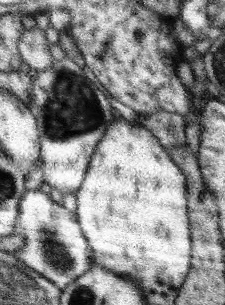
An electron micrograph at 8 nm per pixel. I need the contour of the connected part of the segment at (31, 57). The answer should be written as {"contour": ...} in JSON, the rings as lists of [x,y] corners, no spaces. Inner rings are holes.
{"contour":[[[35,26],[23,32],[19,38],[18,50],[22,61],[25,61],[30,69],[41,72],[51,67],[54,62],[49,46],[43,30]]]}

